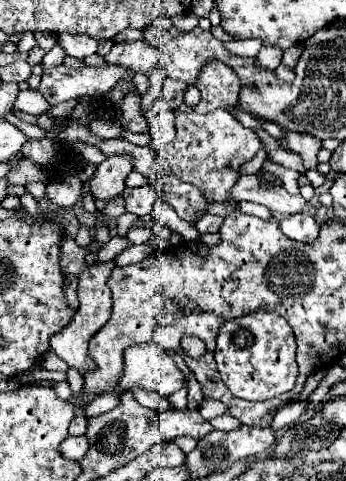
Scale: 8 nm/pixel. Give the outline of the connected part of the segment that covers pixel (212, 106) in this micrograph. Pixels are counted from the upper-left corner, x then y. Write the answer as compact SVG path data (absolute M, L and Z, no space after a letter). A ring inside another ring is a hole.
M213 59L203 65L197 77L197 87L201 91L201 101L195 107L195 113L211 113L219 107L229 109L239 105L241 81L227 63Z

